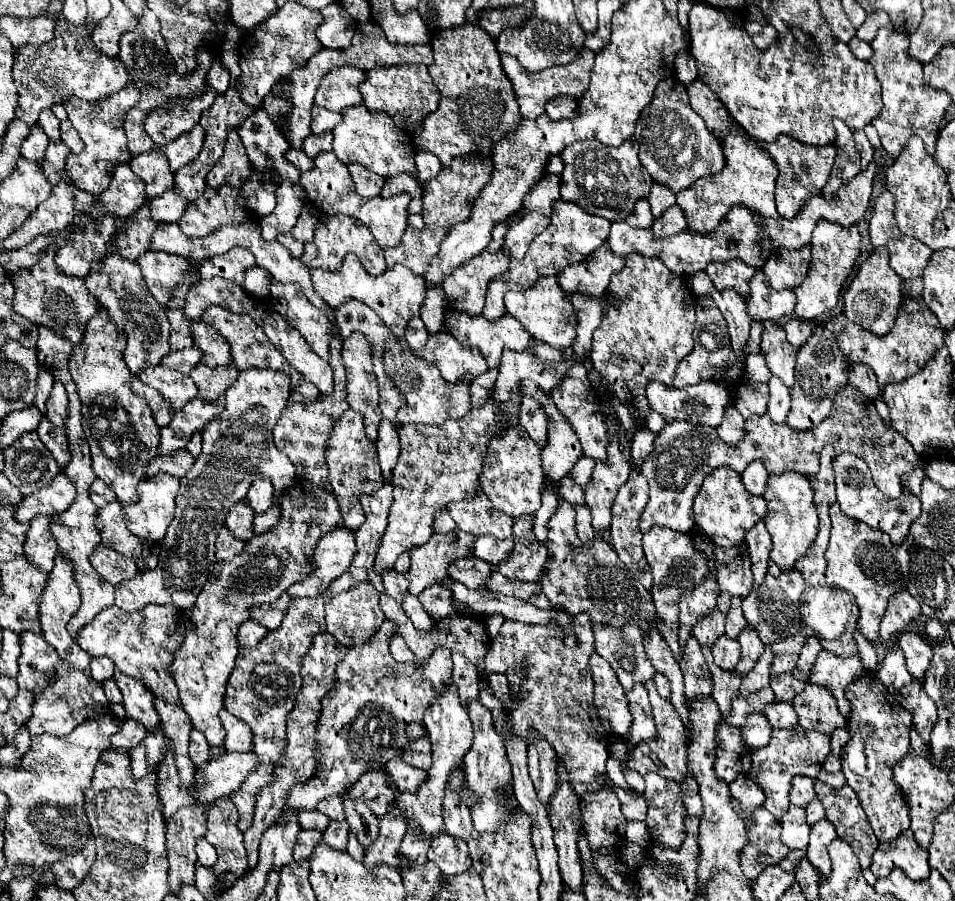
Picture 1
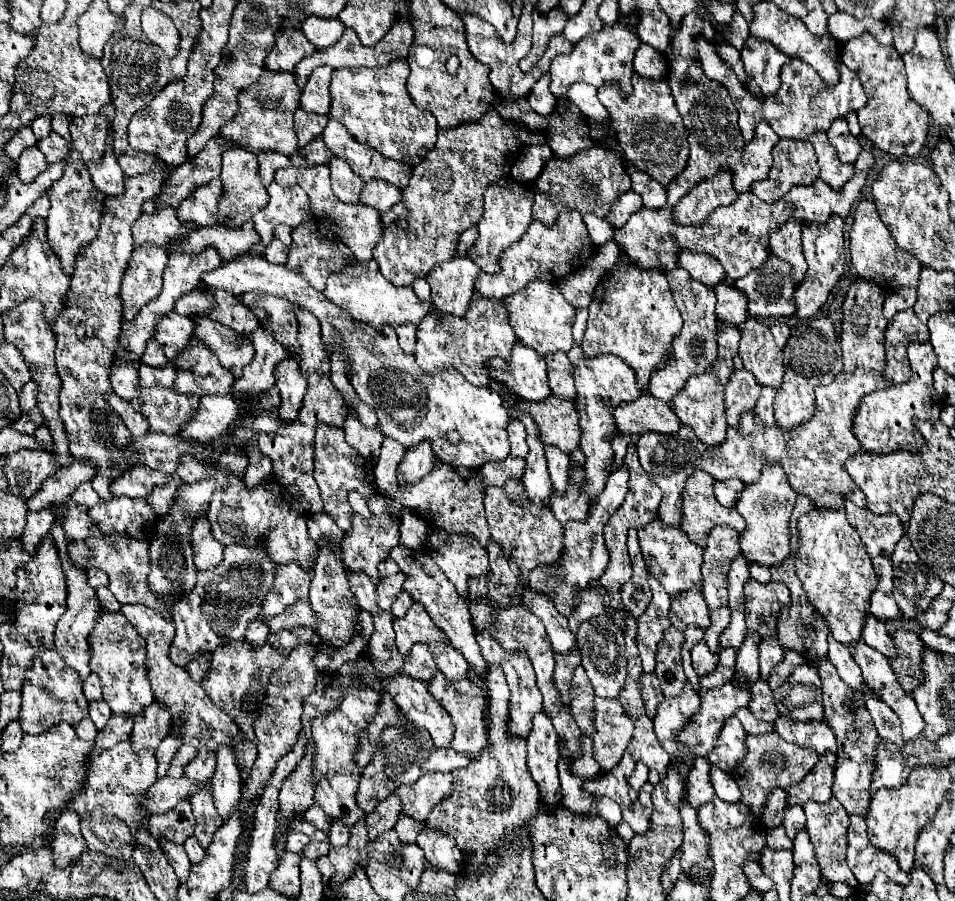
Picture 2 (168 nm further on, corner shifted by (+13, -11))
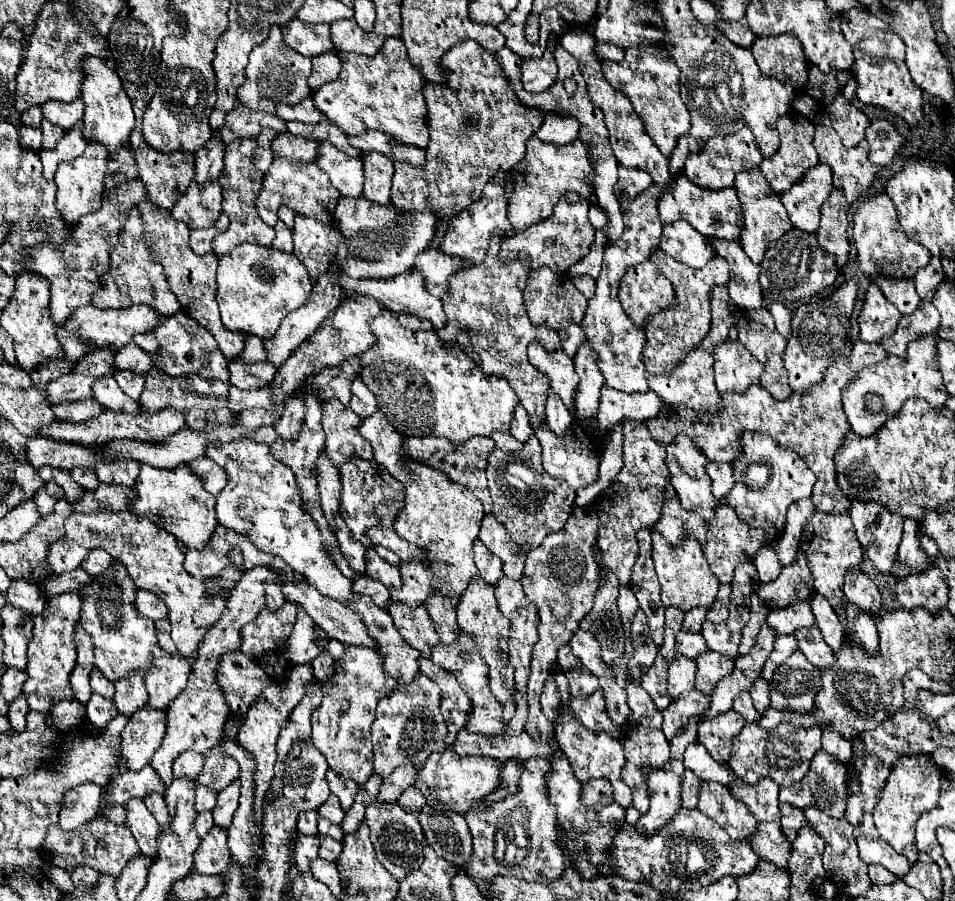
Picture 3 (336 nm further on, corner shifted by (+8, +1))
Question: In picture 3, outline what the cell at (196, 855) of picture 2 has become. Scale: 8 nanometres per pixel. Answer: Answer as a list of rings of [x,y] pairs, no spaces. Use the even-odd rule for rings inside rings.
[[[206,810],[206,812],[198,812],[198,816],[196,816],[196,830],[198,830],[198,834],[200,834],[200,838],[204,838],[206,834],[208,834],[208,830],[214,826],[214,820],[212,820],[212,812],[210,810]]]

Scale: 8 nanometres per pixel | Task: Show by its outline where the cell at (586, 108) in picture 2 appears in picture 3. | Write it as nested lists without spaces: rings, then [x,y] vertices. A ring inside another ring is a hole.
[[[570,30],[570,32],[560,36],[560,44],[580,62],[580,72],[586,80],[588,94],[590,94],[594,106],[598,106],[604,112],[604,122],[606,122],[606,128],[610,132],[610,144],[612,144],[612,150],[614,150],[618,164],[622,164],[626,168],[642,168],[642,170],[652,174],[656,184],[666,184],[666,180],[670,178],[668,158],[662,156],[662,152],[658,152],[658,146],[642,130],[642,120],[634,112],[630,100],[622,92],[616,92],[614,88],[610,88],[610,84],[602,76],[602,60],[594,54],[594,44],[596,44],[594,38],[582,30]]]

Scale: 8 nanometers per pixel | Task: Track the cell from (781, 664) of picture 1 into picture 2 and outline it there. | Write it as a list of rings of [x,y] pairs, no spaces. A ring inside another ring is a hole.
[[[777,636],[767,638],[759,644],[759,664],[761,664],[761,678],[767,680],[769,676],[765,676],[765,672],[769,672],[769,666],[773,668],[773,664],[779,664],[783,660],[783,648],[777,642]]]

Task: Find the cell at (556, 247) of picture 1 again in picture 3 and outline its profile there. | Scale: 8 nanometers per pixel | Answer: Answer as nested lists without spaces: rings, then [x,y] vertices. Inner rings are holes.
[[[566,192],[566,196],[562,196],[562,200],[554,206],[554,214],[550,218],[502,242],[502,250],[500,250],[502,260],[510,262],[516,258],[520,250],[526,250],[530,256],[532,270],[550,266],[554,272],[568,272],[570,266],[574,266],[578,260],[582,260],[582,256],[590,252],[590,244],[594,240],[594,228],[588,222],[588,208],[590,208],[590,200],[578,196],[576,192]]]

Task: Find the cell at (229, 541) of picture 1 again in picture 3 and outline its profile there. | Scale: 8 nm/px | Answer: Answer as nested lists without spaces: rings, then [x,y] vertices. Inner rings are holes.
[[[140,464],[140,474],[134,488],[138,492],[138,498],[130,502],[130,508],[136,514],[150,518],[158,528],[174,534],[176,540],[182,540],[188,548],[202,550],[206,546],[218,524],[214,512],[216,498],[202,488],[198,476],[194,476],[194,472],[186,464],[180,464],[172,470]]]

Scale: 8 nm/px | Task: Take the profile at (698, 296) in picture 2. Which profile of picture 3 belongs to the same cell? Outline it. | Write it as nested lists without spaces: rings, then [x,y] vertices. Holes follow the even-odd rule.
[[[660,248],[654,250],[654,256],[650,260],[656,264],[656,268],[672,282],[676,292],[676,306],[668,308],[666,312],[658,312],[658,316],[650,316],[646,320],[646,348],[642,350],[642,358],[646,364],[646,370],[652,374],[668,374],[672,368],[682,362],[682,358],[692,352],[702,342],[702,336],[710,330],[710,290],[718,284],[728,284],[728,264],[724,258],[716,256],[706,264],[704,268],[690,268],[686,264],[676,262]]]

